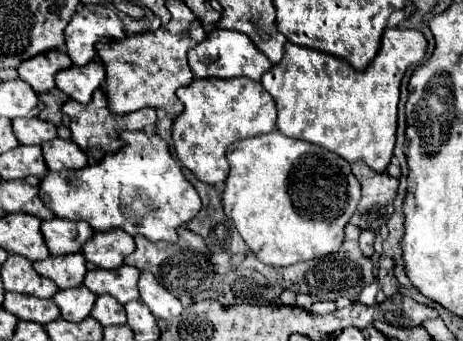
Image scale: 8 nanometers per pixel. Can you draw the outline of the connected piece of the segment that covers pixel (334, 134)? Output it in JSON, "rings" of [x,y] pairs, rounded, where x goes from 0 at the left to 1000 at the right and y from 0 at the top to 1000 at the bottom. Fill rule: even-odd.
{"rings":[[[834,85],[825,103],[821,150],[808,167],[808,179],[782,202],[769,208],[756,196],[747,179],[695,155],[683,144],[648,138],[635,126],[613,132],[613,167],[600,191],[592,191],[579,214],[566,226],[570,261],[592,284],[596,320],[600,320],[600,378],[631,408],[652,408],[678,425],[691,425],[700,437],[713,437],[717,449],[730,449],[743,460],[752,478],[765,472],[786,472],[799,484],[812,507],[834,501],[842,466],[847,466],[847,437],[855,419],[855,308],[864,290],[864,238],[886,191],[898,191],[924,144],[924,120],[911,91],[903,85]]]}

